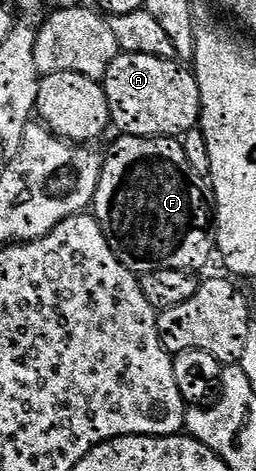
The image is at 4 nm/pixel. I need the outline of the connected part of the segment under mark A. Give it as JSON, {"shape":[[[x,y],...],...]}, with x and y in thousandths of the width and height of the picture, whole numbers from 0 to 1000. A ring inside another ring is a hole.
{"shape":[[[469,108],[395,176],[418,193],[434,263],[504,289],[711,293],[770,270],[793,227],[758,151],[730,153],[680,125],[633,127],[582,115]]]}

